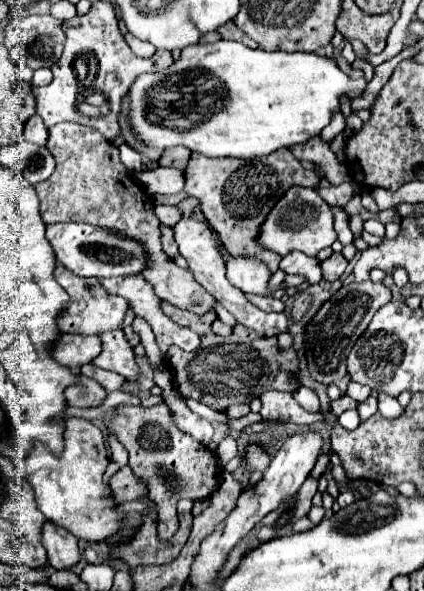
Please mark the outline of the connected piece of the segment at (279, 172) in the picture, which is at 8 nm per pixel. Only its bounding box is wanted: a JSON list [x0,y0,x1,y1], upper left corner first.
[185,148,319,272]

